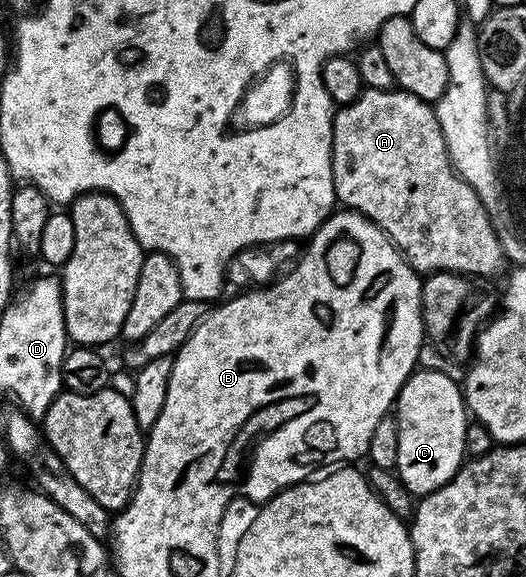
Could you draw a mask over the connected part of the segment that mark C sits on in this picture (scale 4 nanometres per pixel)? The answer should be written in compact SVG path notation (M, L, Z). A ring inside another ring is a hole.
M415 370L400 389L396 400L396 418L400 433L400 453L398 454L397 472L402 478L402 484L414 494L421 497L440 489L452 478L464 462L466 446L466 425L468 408L464 398L463 388L459 380L448 377L443 372L433 370Z

